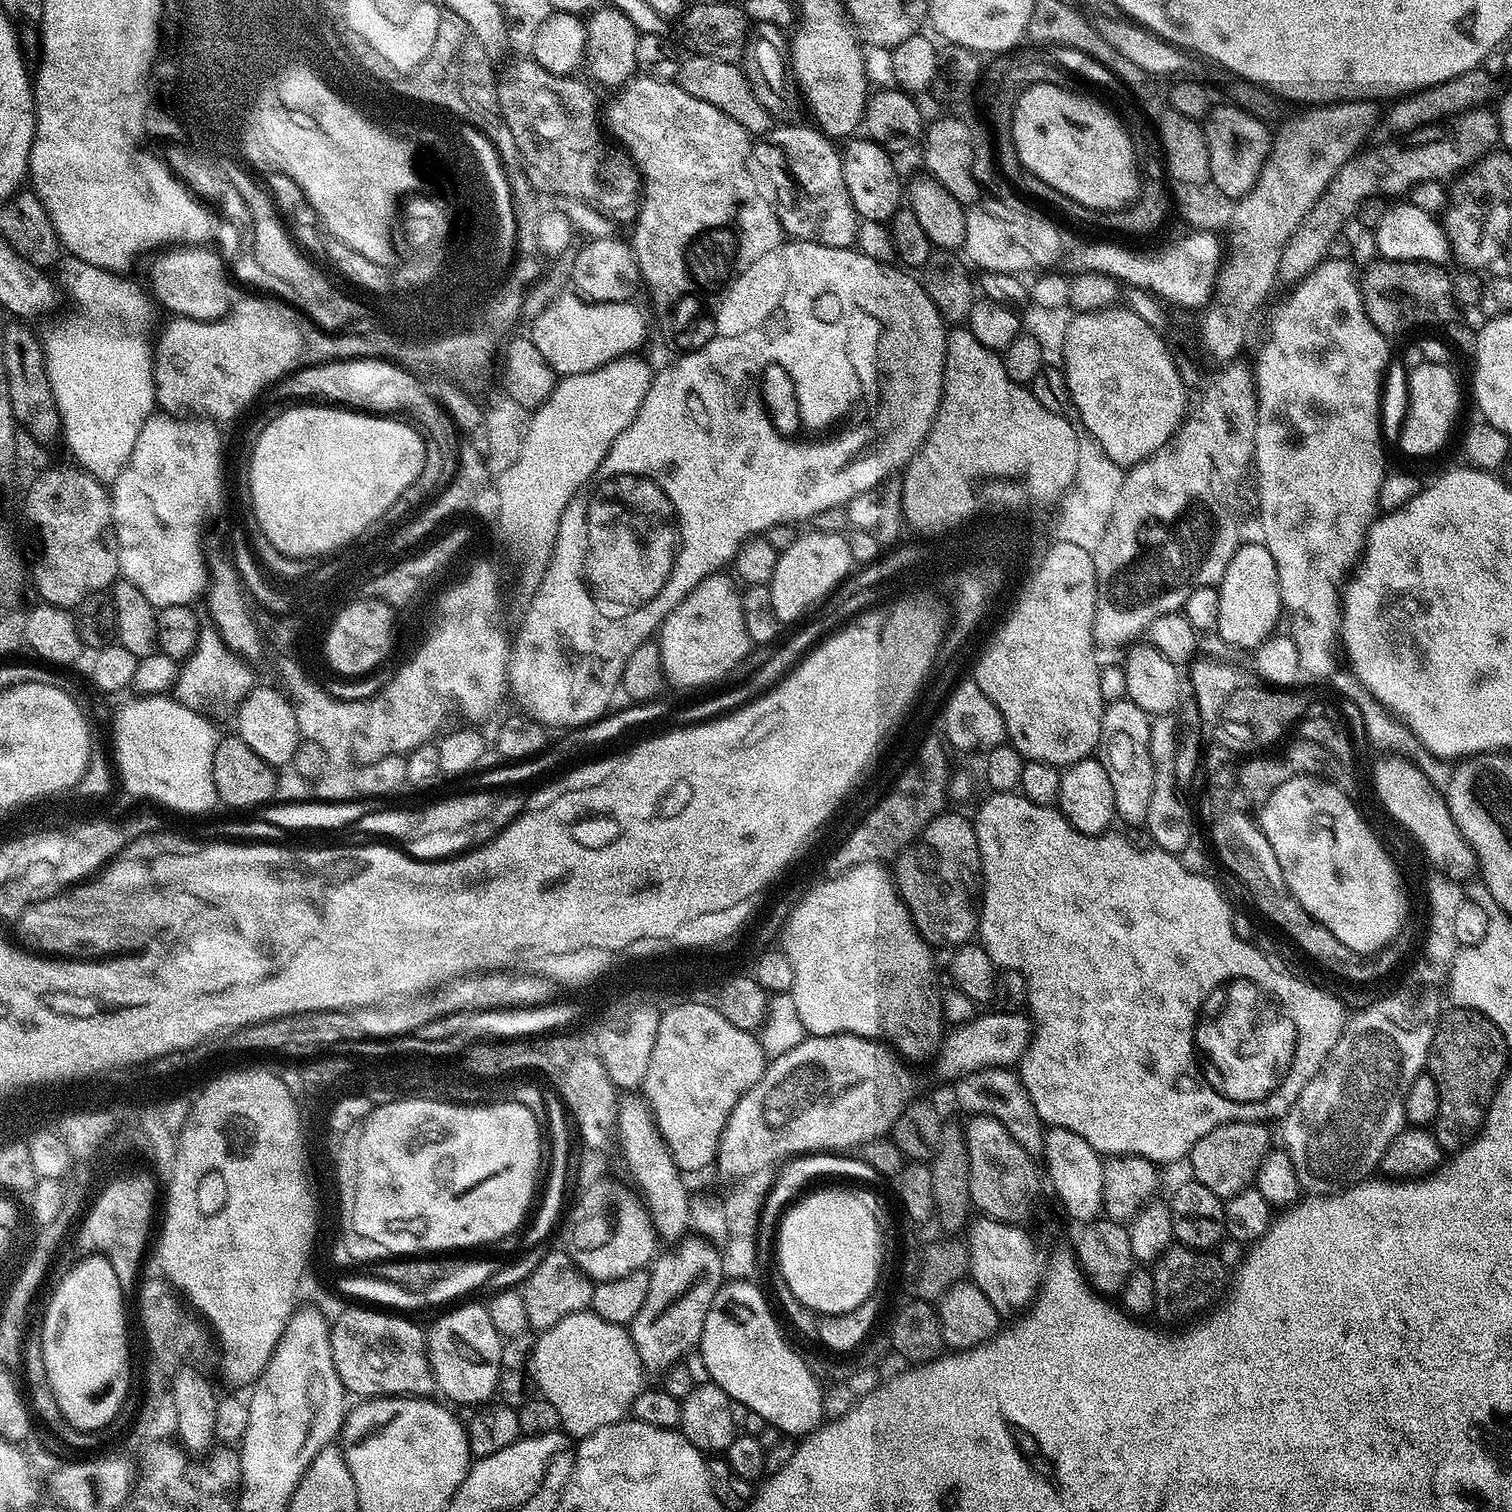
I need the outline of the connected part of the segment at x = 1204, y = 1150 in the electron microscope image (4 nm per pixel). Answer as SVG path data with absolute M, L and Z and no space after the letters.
M1248 1121L1230 1123L1216 1127L1209 1134L1203 1135L1191 1148L1188 1155L1191 1177L1204 1184L1225 1200L1249 1187L1256 1177L1262 1158L1269 1151L1268 1132L1263 1123Z

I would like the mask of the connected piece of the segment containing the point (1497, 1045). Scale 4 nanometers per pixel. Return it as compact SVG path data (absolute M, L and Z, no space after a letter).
M1452 1008L1445 1016L1443 1013L1439 1017L1436 1033L1430 1042L1426 1072L1434 1078L1438 1086L1438 1114L1434 1125L1434 1135L1445 1153L1459 1152L1479 1134L1490 1102L1496 1093L1496 1087L1509 1067L1508 1052L1510 1052L1510 1046L1502 1038L1498 1026L1494 1026L1494 1022L1490 1022L1488 1016L1483 1016L1482 1013L1469 1008Z

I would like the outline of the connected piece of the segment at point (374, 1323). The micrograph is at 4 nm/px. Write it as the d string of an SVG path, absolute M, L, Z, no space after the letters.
M352 1306L356 1308L345 1307L336 1315L330 1324L330 1354L334 1358L334 1370L338 1370L338 1378L342 1382L345 1393L356 1395L356 1398L371 1398L374 1396L419 1396L428 1398L433 1395L436 1388L436 1379L432 1377L432 1367L428 1361L428 1346L426 1343L426 1332L423 1327L419 1328L412 1320L404 1314L393 1314L388 1310L377 1310L372 1306Z

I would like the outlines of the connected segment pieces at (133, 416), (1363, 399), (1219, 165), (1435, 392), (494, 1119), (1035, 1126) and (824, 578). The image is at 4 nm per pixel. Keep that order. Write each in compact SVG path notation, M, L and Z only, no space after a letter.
M75 258L61 259L59 268L59 287L62 292L64 287L76 312L54 321L48 333L43 333L46 374L58 406L63 439L68 439L68 448L77 460L73 461L95 480L111 482L118 478L123 468L128 467L134 442L138 442L138 433L157 407L154 344L148 341L153 301L145 289L144 293L134 281L127 280L127 275L108 272Z
M1327 259L1313 270L1305 280L1291 289L1288 301L1276 312L1272 320L1272 333L1260 348L1260 357L1254 363L1256 374L1256 429L1254 430L1254 476L1256 492L1260 495L1260 532L1266 550L1270 550L1278 572L1280 601L1290 616L1289 635L1294 638L1298 651L1299 668L1303 675L1327 679L1338 668L1340 659L1340 620L1342 613L1342 587L1359 559L1364 555L1364 544L1373 520L1377 519L1380 503L1378 490L1386 475L1384 448L1380 445L1380 387L1384 384L1384 371L1388 368L1389 337L1380 332L1364 309L1357 277L1352 277L1348 260Z
M1234 103L1213 107L1202 124L1206 146L1210 154L1210 183L1218 186L1226 198L1233 202L1242 199L1258 182L1258 174L1262 174L1262 166L1272 148L1273 133L1268 133L1269 125L1265 121L1252 116Z
M1422 364L1407 373L1408 409L1400 428L1400 448L1408 456L1432 456L1448 440L1460 412L1460 384L1448 364Z
M396 1100L386 1105L378 1105L370 1114L368 1128L362 1129L360 1139L360 1196L356 1196L356 1228L372 1240L380 1240L387 1248L414 1248L418 1254L440 1254L451 1244L488 1244L495 1237L517 1231L525 1223L524 1215L529 1215L533 1207L532 1195L537 1195L536 1175L540 1172L540 1140L538 1122L526 1106L503 1102L488 1104L485 1108L471 1108L467 1102L448 1103L436 1100Z
M987 1068L974 1074L966 1074L961 1080L955 1081L956 1104L962 1111L972 1116L992 1116L1006 1126L1010 1138L1030 1154L1030 1158L1040 1162L1044 1158L1044 1133L1046 1125L1041 1120L1038 1110L1034 1110L1034 1102L1026 1094L1024 1084L1012 1068Z
M808 530L805 536L804 533L797 535L794 546L780 553L770 585L770 602L781 625L788 626L791 620L798 619L811 604L816 604L823 596L830 595L853 568L847 535L815 530Z

